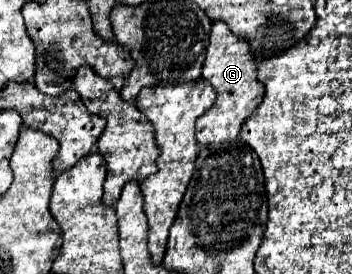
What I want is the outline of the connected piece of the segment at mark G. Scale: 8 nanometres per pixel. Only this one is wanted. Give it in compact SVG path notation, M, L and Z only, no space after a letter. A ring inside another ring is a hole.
M214 23L210 33L210 45L206 49L206 61L202 67L202 79L216 89L214 105L196 121L196 141L200 145L214 145L234 141L240 133L242 123L262 103L264 87L256 79L256 63L250 55L250 45L226 27L226 23Z

